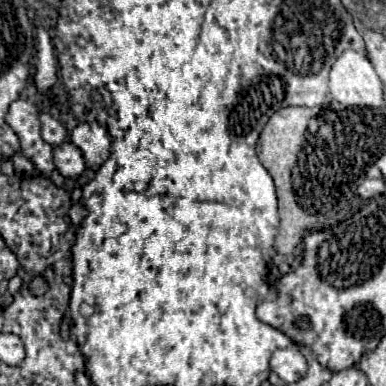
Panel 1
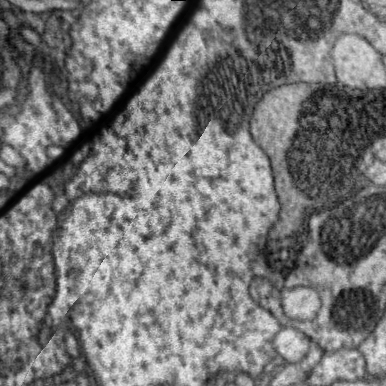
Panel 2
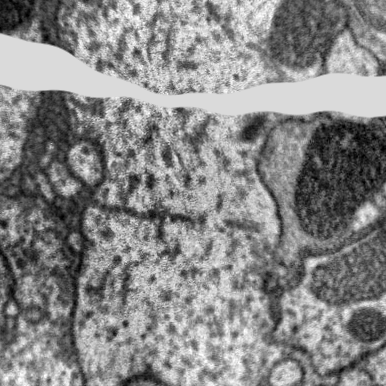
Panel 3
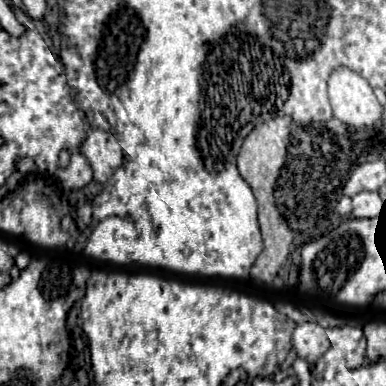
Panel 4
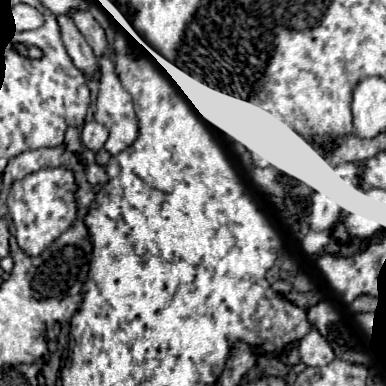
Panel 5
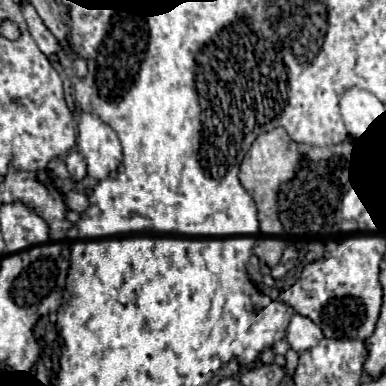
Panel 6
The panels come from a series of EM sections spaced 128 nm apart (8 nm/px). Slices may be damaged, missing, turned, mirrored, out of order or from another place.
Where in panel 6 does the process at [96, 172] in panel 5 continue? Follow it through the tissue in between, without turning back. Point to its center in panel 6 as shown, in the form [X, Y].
[76, 201]

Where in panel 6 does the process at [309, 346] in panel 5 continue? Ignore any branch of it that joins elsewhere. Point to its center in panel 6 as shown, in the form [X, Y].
[303, 334]

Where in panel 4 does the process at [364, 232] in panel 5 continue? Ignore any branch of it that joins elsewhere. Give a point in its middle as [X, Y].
[365, 206]

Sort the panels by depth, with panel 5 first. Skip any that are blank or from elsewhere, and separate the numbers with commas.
5, 6, 4, 2, 1, 3

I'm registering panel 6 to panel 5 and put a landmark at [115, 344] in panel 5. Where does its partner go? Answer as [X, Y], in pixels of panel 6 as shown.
[103, 334]

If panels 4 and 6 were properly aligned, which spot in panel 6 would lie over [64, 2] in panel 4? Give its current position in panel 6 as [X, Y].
[65, 15]

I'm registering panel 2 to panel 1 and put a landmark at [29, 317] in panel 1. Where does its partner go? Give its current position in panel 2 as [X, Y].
[10, 322]

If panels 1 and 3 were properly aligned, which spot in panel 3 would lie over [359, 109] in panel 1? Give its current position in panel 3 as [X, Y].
[358, 130]

